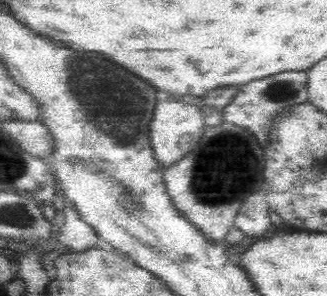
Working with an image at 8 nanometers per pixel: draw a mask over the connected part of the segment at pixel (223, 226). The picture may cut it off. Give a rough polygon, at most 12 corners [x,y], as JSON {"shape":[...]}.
{"shape":[[207,128],[162,180],[177,215],[211,245],[250,194],[264,150]]}

